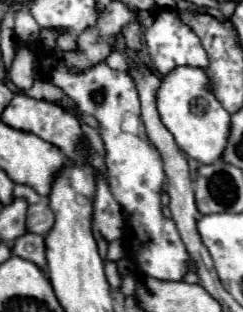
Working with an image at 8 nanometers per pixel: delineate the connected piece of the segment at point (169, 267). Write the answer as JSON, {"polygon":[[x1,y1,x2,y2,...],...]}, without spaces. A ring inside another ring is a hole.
{"polygon":[[105,62,97,64,91,70,85,70,83,74,71,74,67,68,55,68,47,76,55,86,59,86,69,98,77,102,81,112,93,114,101,126,101,138,107,148,105,164,109,170,109,188,115,200,121,204,123,212,127,214,127,220,141,220,141,230,135,228,133,238,127,240,127,246,131,250,131,256,137,264,137,274,153,276,159,280,183,280,189,254,181,242,181,236,175,228,175,222,163,216,161,210,161,184,165,180,163,162,155,146,149,142,145,128,139,128,137,132,123,132,123,116,131,112,133,116,139,116,139,98,135,84,127,72,111,70],[101,90,103,102,97,104,93,100,93,94]]}

